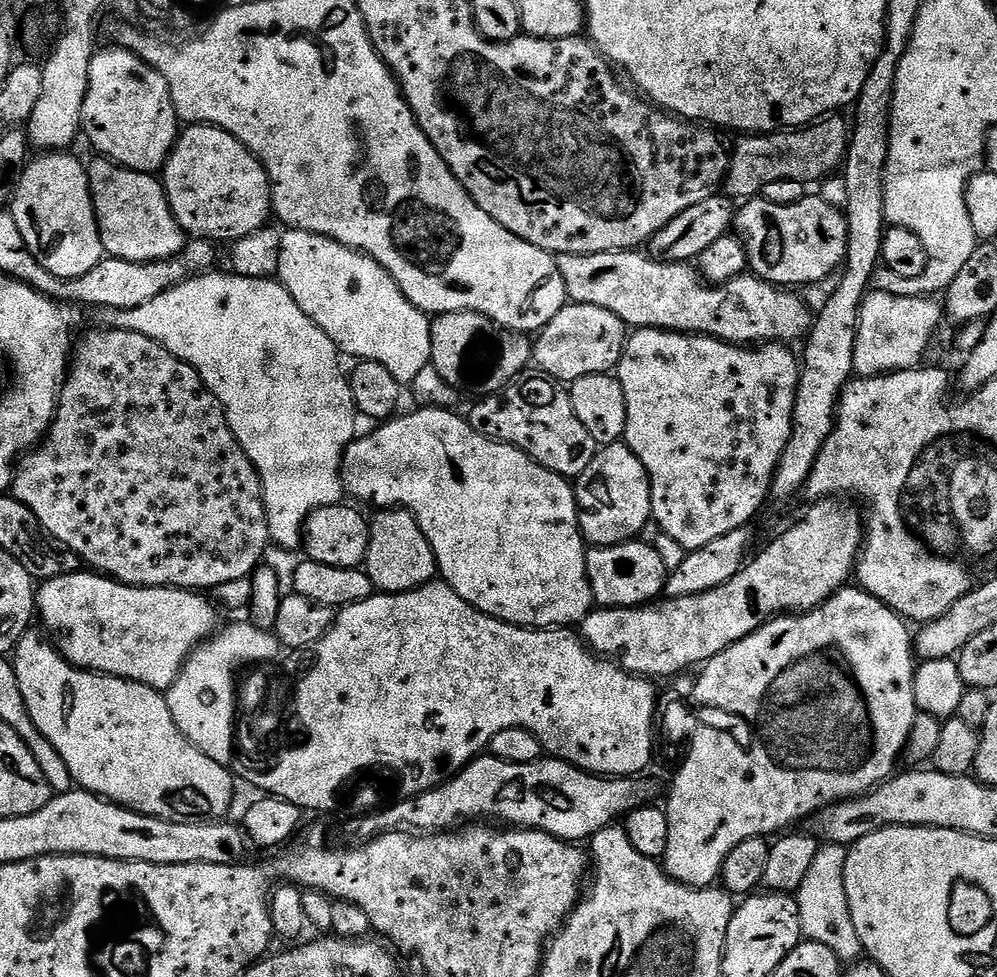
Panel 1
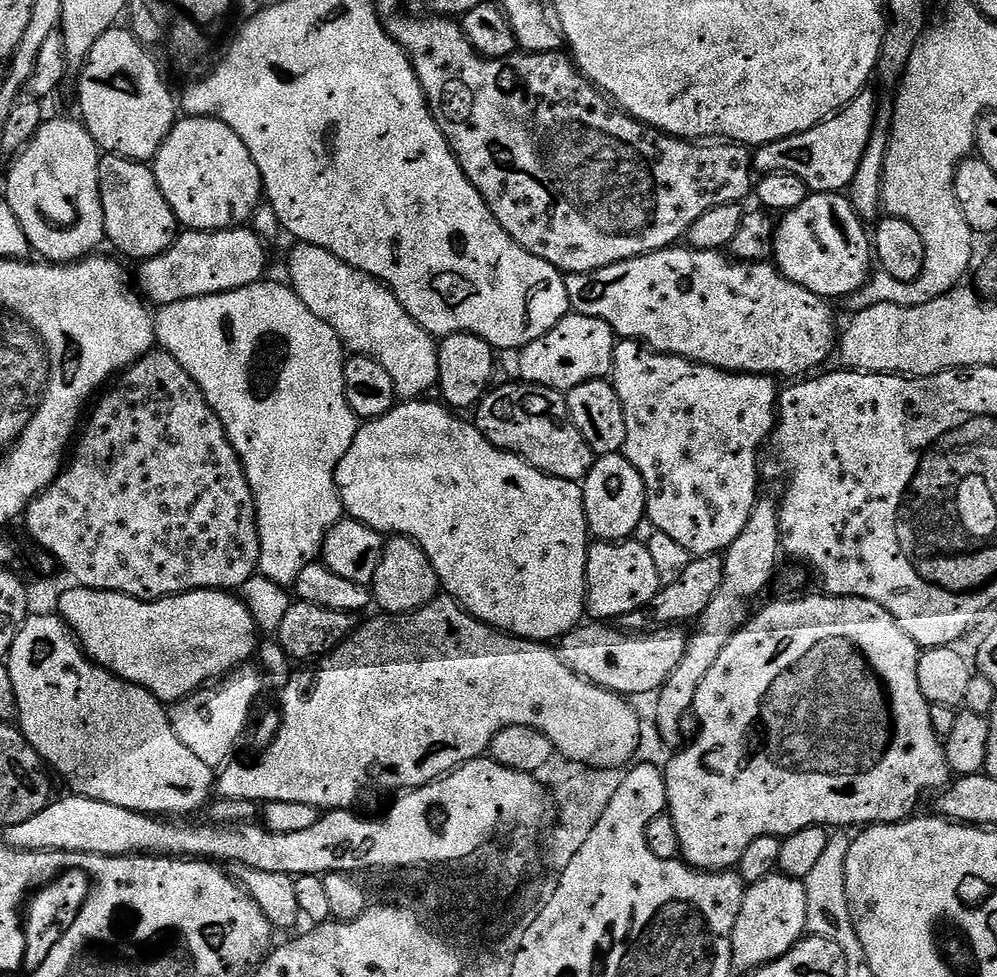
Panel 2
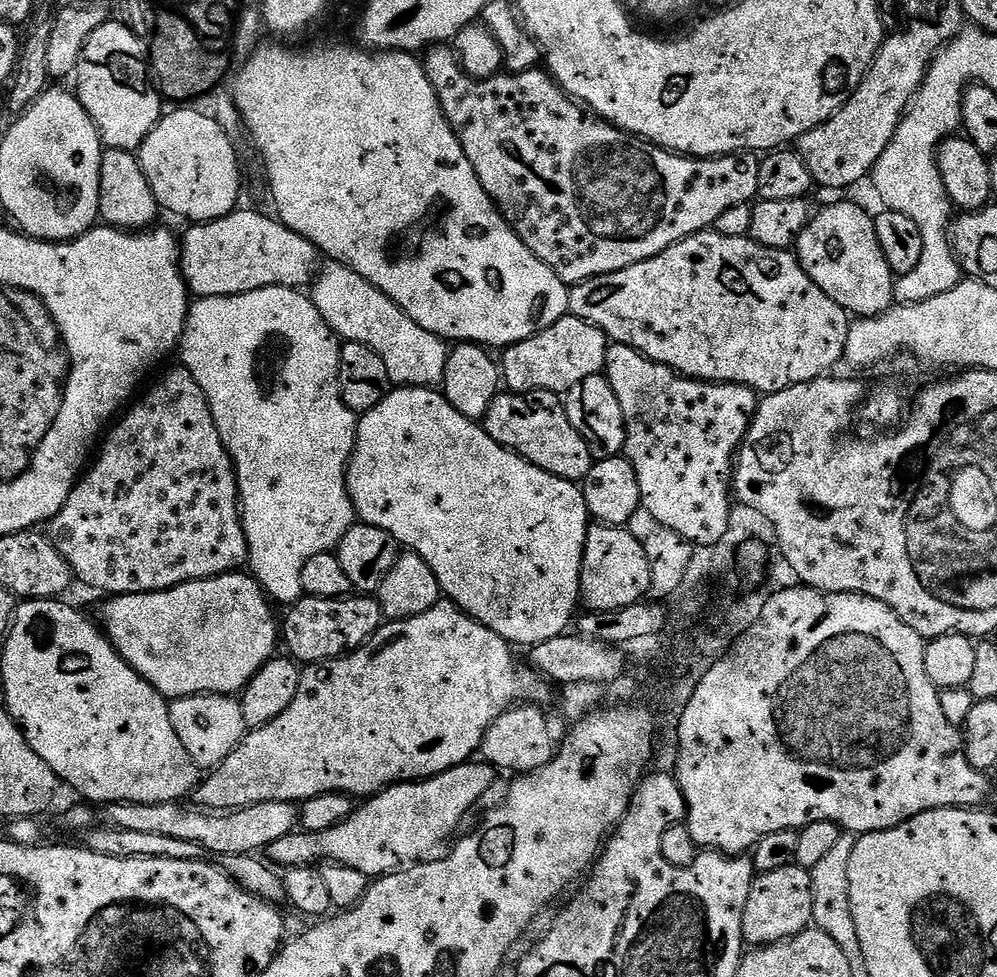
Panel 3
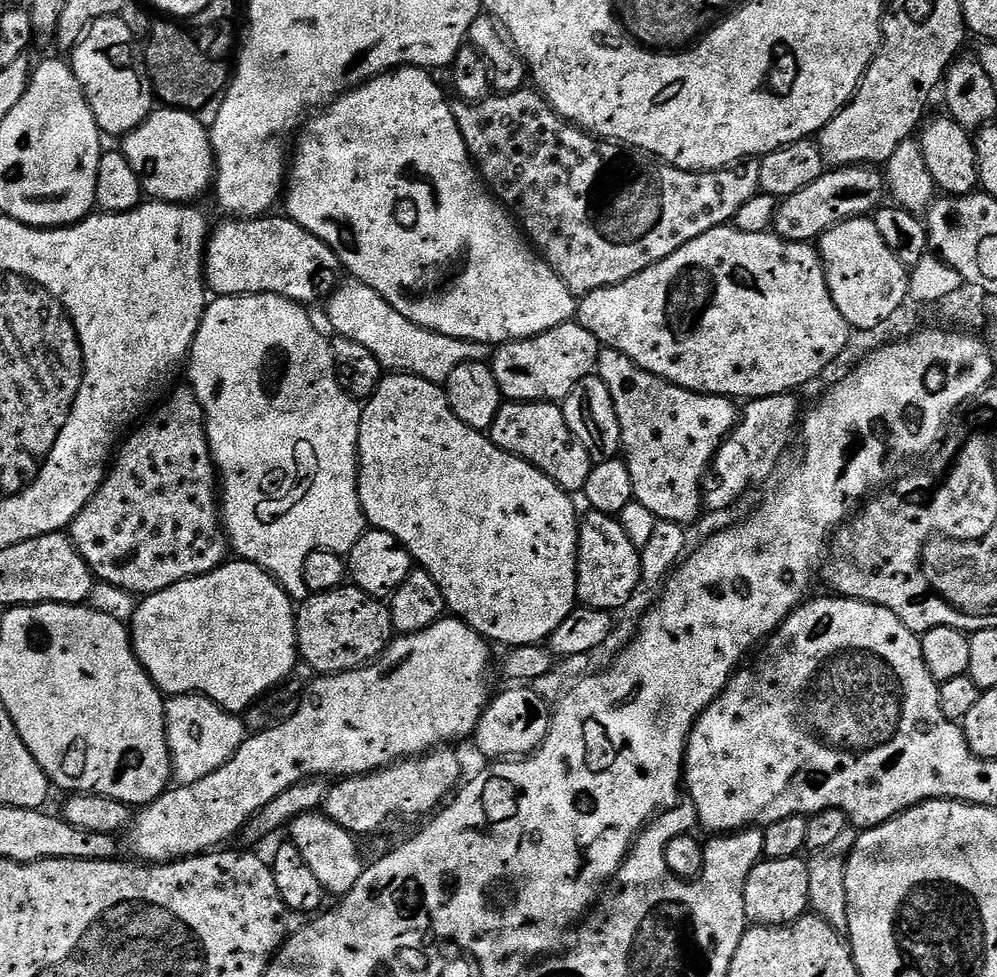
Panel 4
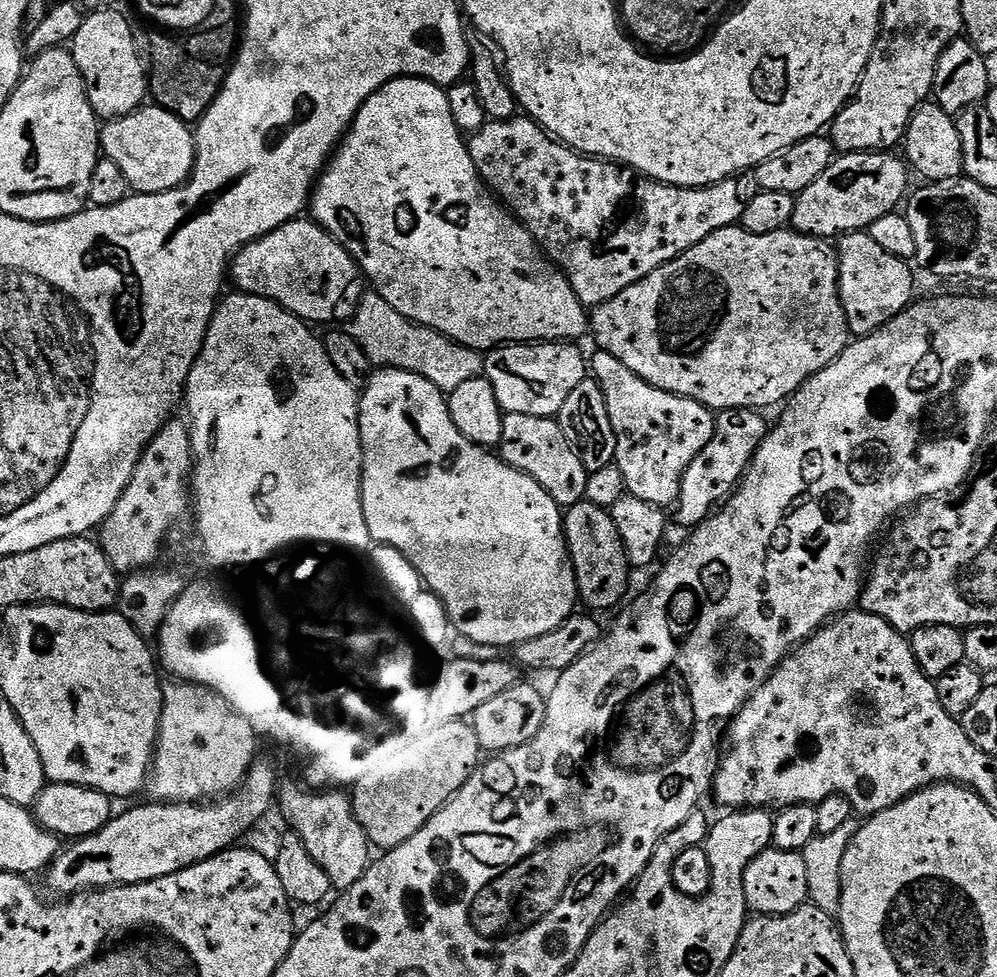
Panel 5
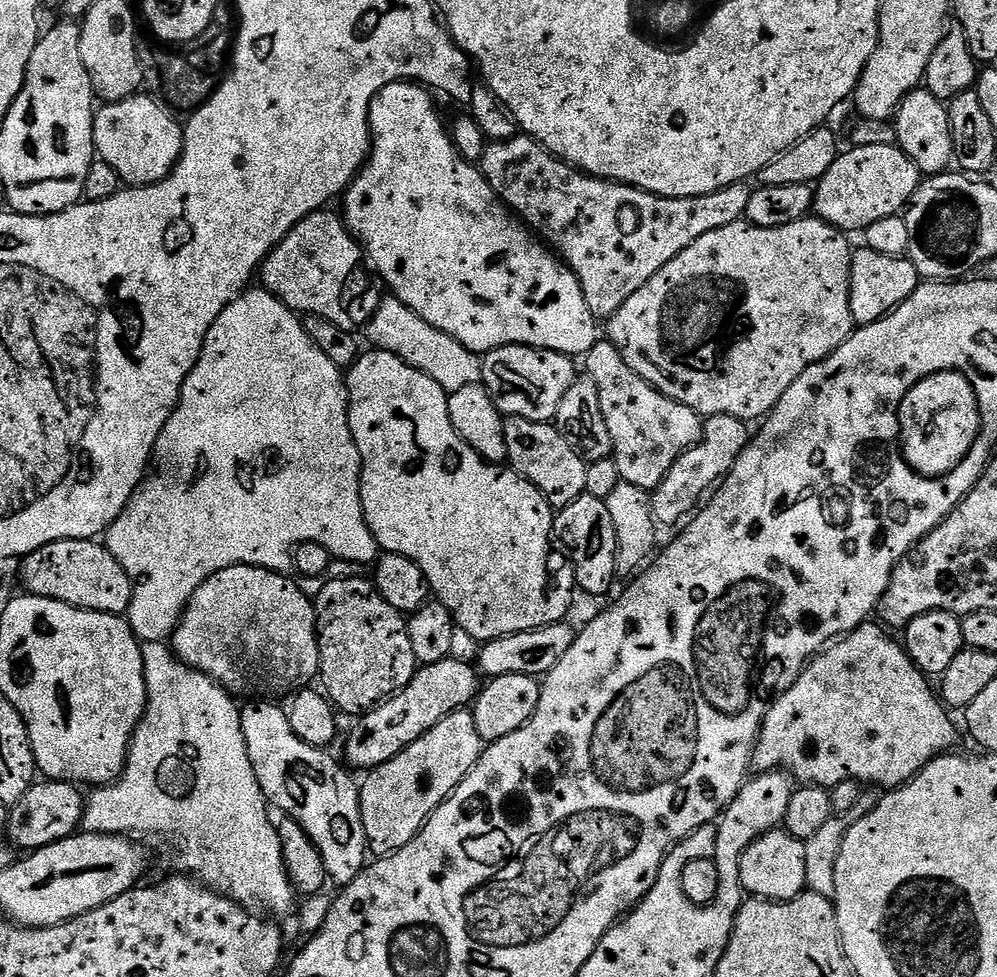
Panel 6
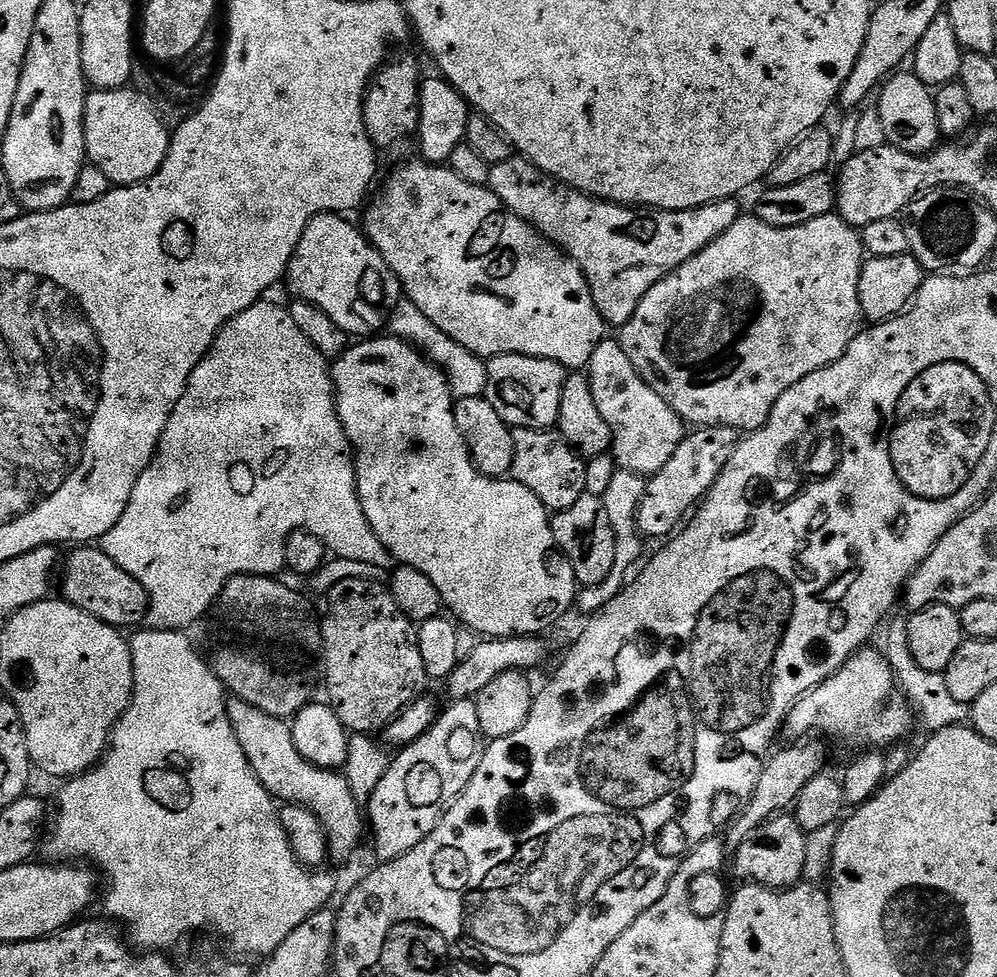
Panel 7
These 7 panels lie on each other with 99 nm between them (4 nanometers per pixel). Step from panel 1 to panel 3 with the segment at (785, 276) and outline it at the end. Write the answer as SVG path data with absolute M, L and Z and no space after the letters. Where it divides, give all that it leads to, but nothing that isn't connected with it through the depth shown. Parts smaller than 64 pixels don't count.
M848 200L842 201L841 204L826 205L821 212L817 211L813 215L806 230L802 230L802 234L796 239L794 255L802 270L806 270L806 274L810 274L810 278L822 290L822 294L834 298L834 302L838 302L838 306L842 306L845 312L853 317L882 315L893 306L897 277L886 262L886 254L882 254L882 246L878 246L873 213L868 213L866 209L859 208Z

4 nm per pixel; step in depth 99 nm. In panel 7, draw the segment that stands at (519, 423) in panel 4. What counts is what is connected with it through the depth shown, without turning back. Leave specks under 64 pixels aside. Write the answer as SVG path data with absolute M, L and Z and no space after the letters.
M513 428L514 466L510 473L526 490L530 490L547 508L555 514L562 510L570 510L578 498L588 492L586 486L586 460L581 456L559 431L547 428Z

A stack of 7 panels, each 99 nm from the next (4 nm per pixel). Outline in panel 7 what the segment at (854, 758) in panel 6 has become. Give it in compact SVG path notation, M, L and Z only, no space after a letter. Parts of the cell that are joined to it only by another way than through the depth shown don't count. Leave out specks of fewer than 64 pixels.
M865 646L855 652L845 664L826 682L806 693L793 706L786 721L786 728L797 732L804 738L817 728L819 735L841 736L848 744L857 744L857 749L868 750L873 746L897 745L907 741L914 728L914 709L903 695L898 692L898 681L892 672L891 664L885 653L878 647Z

